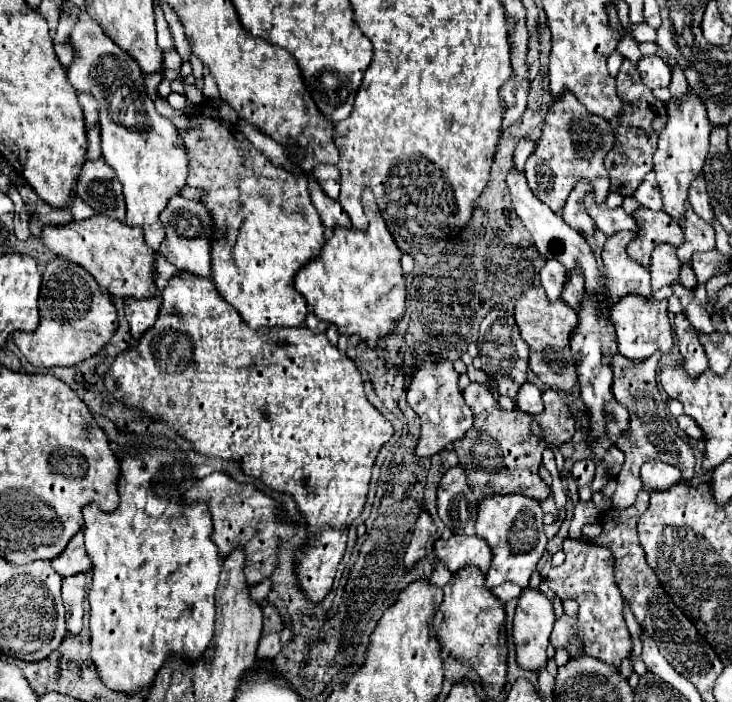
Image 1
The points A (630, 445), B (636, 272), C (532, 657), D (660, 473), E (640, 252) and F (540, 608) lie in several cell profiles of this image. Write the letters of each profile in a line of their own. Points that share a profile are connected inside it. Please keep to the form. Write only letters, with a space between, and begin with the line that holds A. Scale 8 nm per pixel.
A
B
C F
D
E

